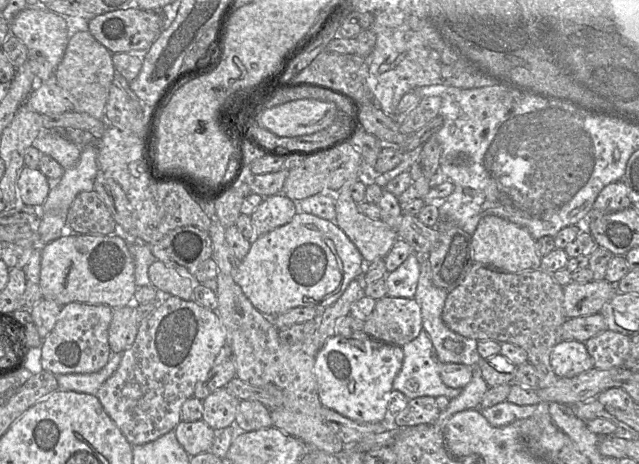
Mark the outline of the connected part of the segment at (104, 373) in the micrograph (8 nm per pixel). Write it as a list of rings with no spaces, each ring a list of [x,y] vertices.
[[[112,353],[106,366],[90,374],[56,375],[59,390],[70,390],[79,393],[96,395],[104,382],[117,370],[123,353]]]

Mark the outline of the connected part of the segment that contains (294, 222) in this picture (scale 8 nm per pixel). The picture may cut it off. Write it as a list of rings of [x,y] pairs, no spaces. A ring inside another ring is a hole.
[[[296,213],[290,222],[251,243],[248,254],[239,262],[234,280],[258,311],[275,317],[299,306],[312,306],[320,311],[332,305],[351,281],[361,276],[364,267],[360,251],[335,222],[309,213]]]

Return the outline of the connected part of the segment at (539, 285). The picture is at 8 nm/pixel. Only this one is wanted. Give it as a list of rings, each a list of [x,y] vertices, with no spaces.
[[[473,263],[462,282],[448,292],[442,311],[442,320],[452,331],[477,341],[496,341],[512,343],[523,348],[536,369],[538,388],[551,386],[557,375],[552,369],[550,355],[554,346],[560,342],[560,327],[567,320],[563,308],[563,287],[551,274],[540,269],[508,273],[492,267]]]

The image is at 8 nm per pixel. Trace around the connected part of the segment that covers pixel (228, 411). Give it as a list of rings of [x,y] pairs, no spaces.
[[[226,387],[220,388],[203,400],[202,420],[215,431],[230,427],[235,422],[239,403]]]

